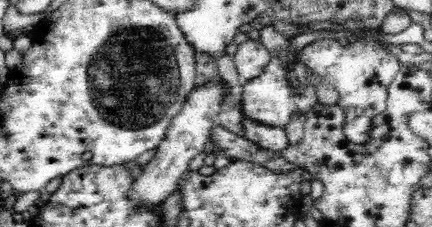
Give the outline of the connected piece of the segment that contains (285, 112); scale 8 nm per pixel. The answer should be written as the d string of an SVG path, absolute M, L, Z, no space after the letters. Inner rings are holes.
M291 46L285 49L284 54L272 52L264 70L256 78L243 84L243 95L241 96L243 118L247 116L254 122L281 128L285 128L291 122L292 115L300 115L300 118L305 120L307 112L312 110L318 101L315 84L322 81L322 78L308 68L308 85L307 87L301 86L292 75L293 61L300 61L299 51L296 53Z

